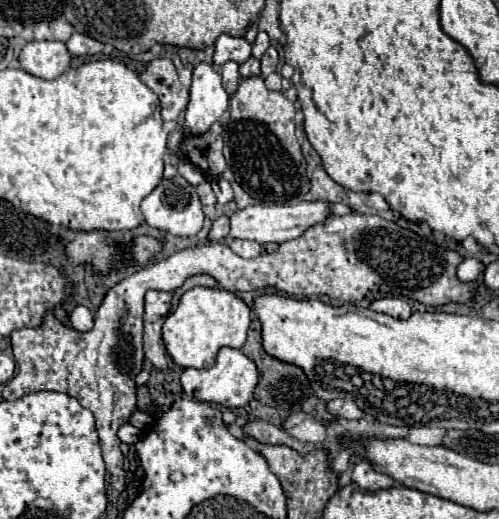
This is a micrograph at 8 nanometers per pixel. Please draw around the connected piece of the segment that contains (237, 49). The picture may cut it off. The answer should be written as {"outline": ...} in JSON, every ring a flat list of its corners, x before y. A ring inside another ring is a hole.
{"outline":[[220,34,216,38,216,50,214,50,214,68,220,68,222,64,234,60,236,64,242,64,250,58,250,44,244,38]]}

